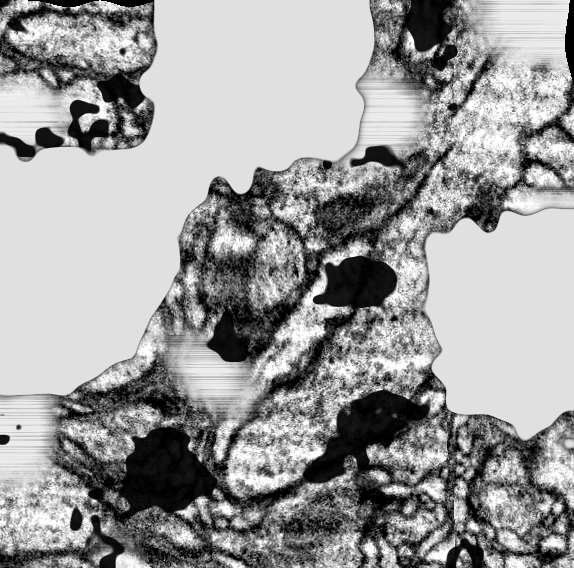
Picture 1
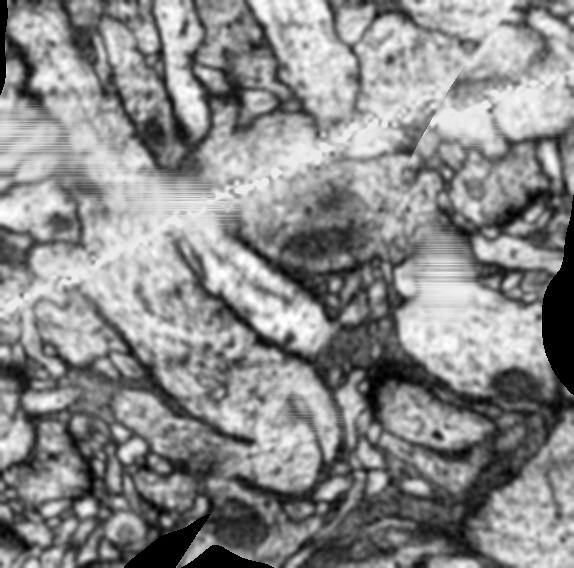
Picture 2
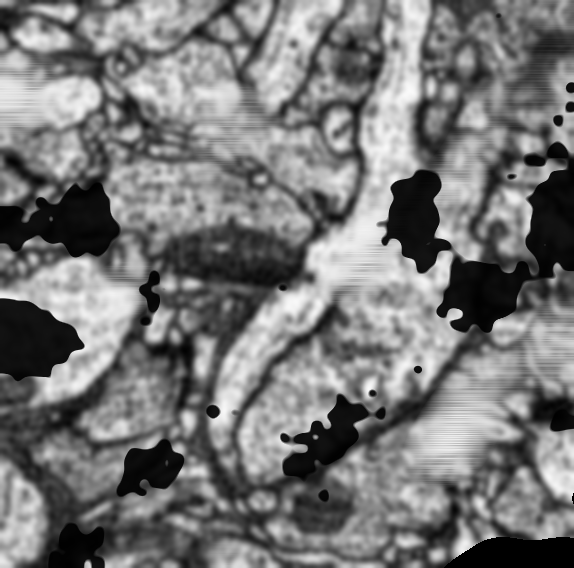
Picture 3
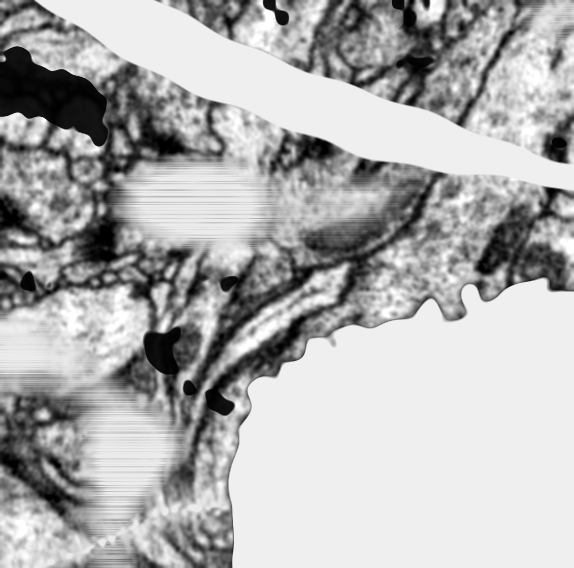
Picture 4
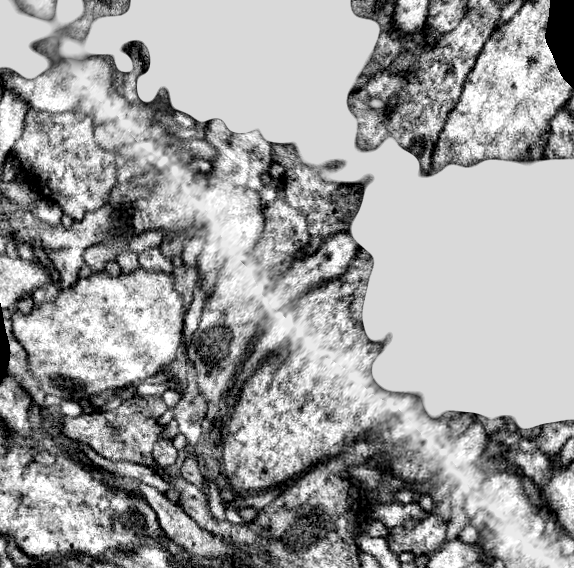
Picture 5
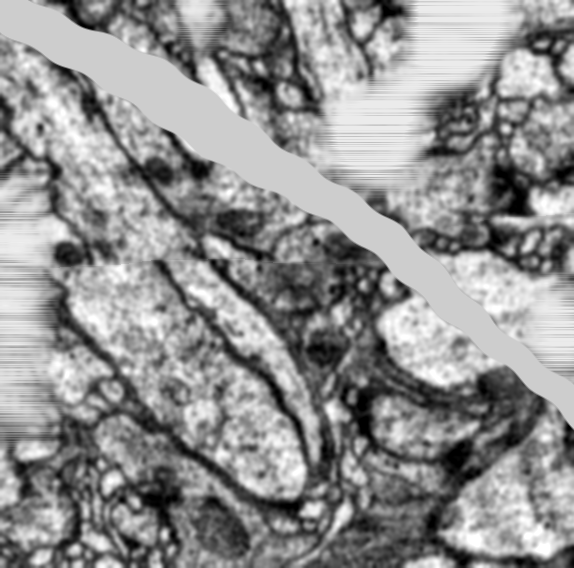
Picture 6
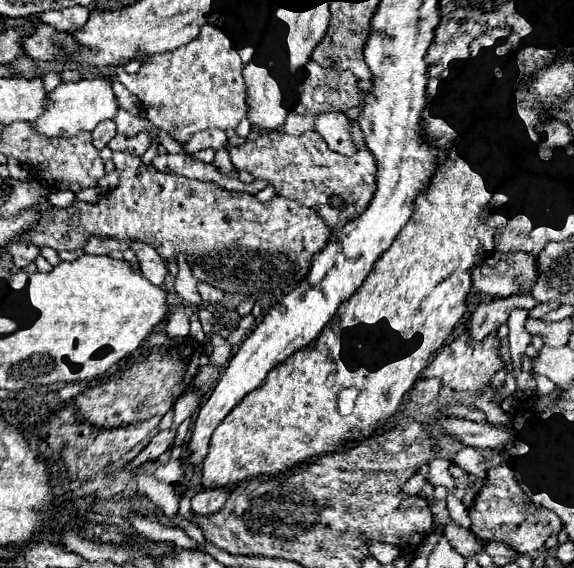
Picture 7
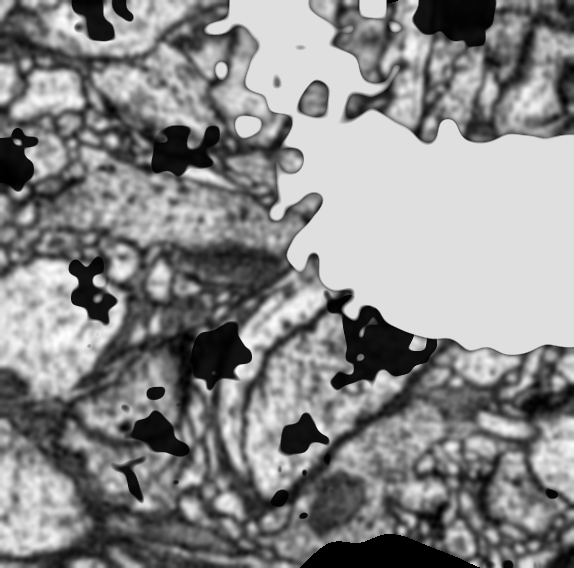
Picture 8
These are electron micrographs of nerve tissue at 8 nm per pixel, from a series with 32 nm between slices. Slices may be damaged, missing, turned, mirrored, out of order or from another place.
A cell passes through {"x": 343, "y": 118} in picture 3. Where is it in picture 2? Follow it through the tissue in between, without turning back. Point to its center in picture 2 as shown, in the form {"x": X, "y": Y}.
{"x": 258, "y": 102}

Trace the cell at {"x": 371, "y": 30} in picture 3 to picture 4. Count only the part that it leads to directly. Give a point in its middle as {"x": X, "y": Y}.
{"x": 382, "y": 41}

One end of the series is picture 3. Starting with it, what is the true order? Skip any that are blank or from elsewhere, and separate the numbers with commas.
3, 7, 8, 2, 6, 1, 4, 5

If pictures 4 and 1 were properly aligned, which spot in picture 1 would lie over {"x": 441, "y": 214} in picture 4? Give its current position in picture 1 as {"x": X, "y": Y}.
{"x": 437, "y": 199}

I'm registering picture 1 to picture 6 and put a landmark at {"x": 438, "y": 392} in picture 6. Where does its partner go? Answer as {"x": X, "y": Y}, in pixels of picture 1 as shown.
{"x": 100, "y": 397}

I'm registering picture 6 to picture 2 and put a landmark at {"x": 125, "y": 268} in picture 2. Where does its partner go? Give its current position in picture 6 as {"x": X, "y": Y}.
{"x": 117, "y": 299}

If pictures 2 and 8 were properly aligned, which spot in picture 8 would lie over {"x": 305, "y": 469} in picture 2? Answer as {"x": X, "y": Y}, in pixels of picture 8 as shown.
{"x": 262, "y": 466}

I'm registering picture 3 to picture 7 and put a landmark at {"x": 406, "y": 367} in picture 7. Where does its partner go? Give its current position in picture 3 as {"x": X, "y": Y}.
{"x": 432, "y": 356}

